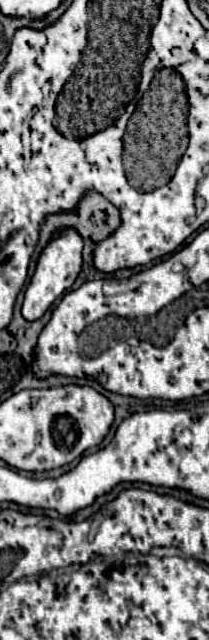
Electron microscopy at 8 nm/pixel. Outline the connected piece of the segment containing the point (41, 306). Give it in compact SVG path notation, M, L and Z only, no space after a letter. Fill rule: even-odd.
M67 227L67 231L59 231L59 235L55 235L55 239L51 239L45 245L45 249L37 259L37 269L31 277L31 283L25 291L25 301L21 311L27 321L39 319L51 307L51 303L73 285L73 281L81 271L81 249L83 249L83 239L77 231L71 231L71 227Z

